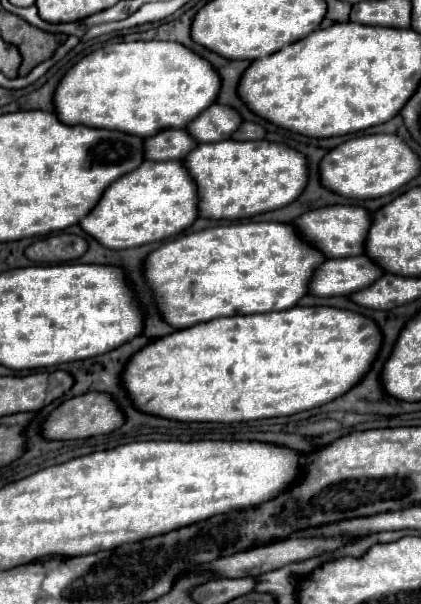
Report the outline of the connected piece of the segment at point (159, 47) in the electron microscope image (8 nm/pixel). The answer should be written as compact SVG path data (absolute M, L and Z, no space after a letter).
M134 41L134 43L112 43L112 45L106 45L102 49L96 49L92 51L90 55L82 57L74 67L70 67L66 71L66 75L60 79L60 83L56 85L56 91L54 91L54 111L56 115L60 117L60 121L68 123L68 125L74 125L74 123L82 123L82 125L88 125L88 127L98 127L98 129L110 129L110 131L122 131L122 133L128 133L128 135L138 135L138 137L152 137L156 135L158 131L164 131L164 129L184 129L186 123L190 123L196 115L200 115L206 107L210 107L216 97L218 97L218 91L220 91L220 77L218 73L214 71L214 67L198 57L196 53L192 53L188 47L176 43L176 41Z

